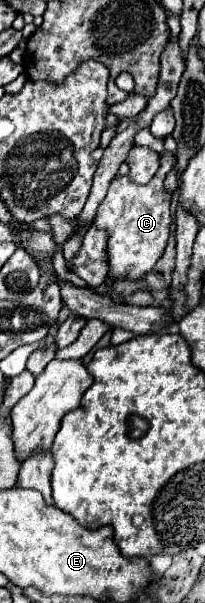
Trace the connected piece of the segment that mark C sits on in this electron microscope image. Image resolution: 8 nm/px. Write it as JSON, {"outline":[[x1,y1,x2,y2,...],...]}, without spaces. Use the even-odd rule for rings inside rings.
{"outline":[[171,151,161,153,161,167,147,185,133,183,129,175,117,175,107,191,107,197,97,209,95,225,109,231,109,273,117,279,139,279,153,269,153,263,163,255,171,227,171,193,165,189,165,177,175,167]]}

